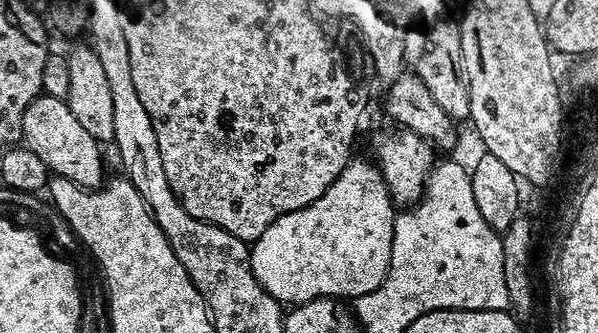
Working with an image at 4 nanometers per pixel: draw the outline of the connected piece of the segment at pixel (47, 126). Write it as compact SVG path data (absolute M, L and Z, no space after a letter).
M44 93L36 98L23 117L23 138L25 146L35 152L56 178L73 180L73 184L94 190L103 185L103 154L101 143L79 123L77 116L68 108L66 101L55 99Z

